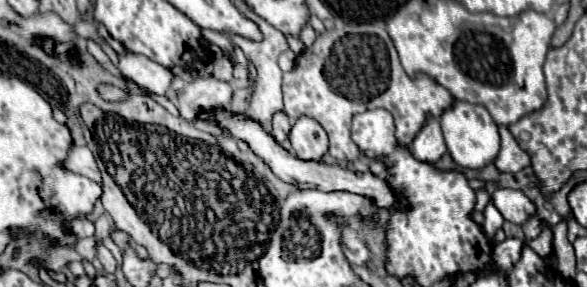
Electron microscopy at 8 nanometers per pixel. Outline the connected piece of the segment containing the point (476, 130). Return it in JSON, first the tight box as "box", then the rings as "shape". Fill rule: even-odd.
{"box":[440,99,500,169],"shape":[[[456,99],[448,109],[442,111],[440,125],[442,125],[444,139],[446,139],[446,147],[452,155],[452,159],[460,167],[480,169],[480,167],[484,167],[496,159],[498,149],[500,149],[498,125],[494,123],[494,119],[490,117],[490,113],[484,105],[476,105],[476,103]]]}

